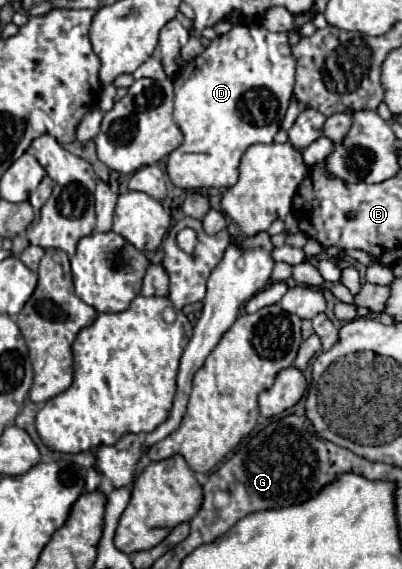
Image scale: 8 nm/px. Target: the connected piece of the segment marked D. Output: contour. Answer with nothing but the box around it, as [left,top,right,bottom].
[168,24,296,190]

